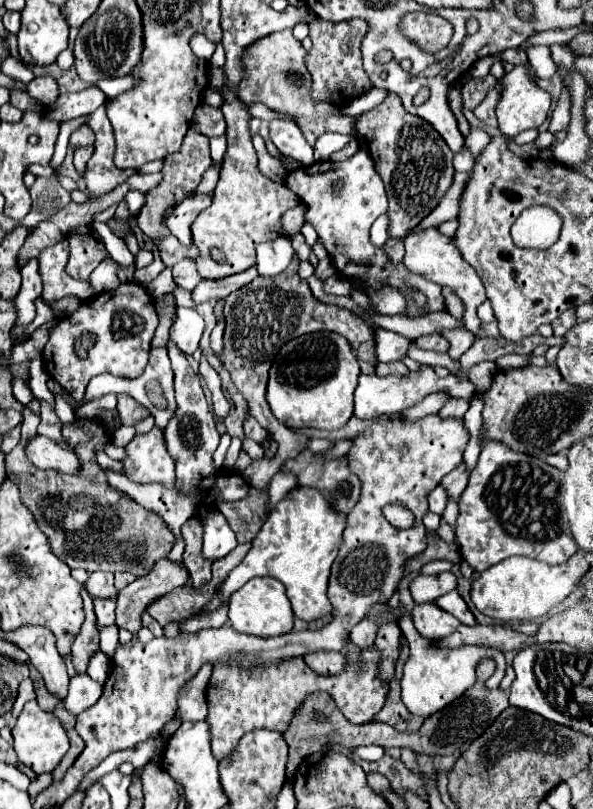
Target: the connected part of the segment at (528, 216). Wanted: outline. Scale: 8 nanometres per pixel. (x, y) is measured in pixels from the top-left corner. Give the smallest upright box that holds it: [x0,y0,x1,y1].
[511,206,561,248]

